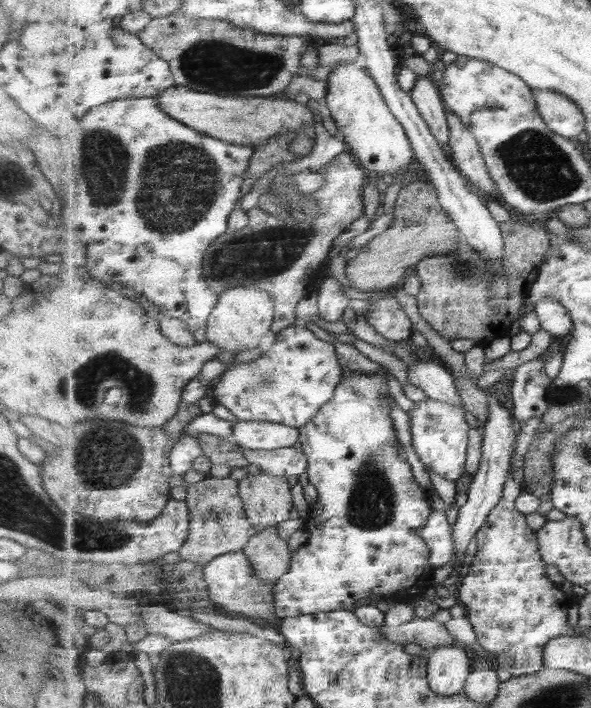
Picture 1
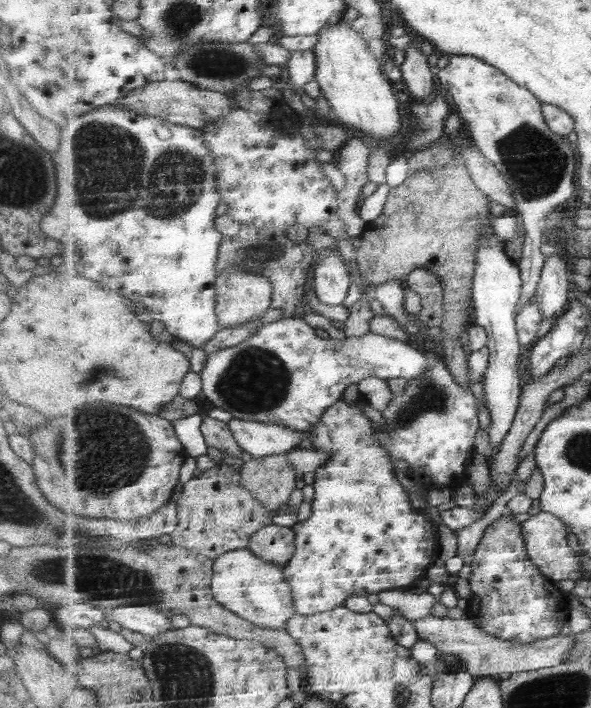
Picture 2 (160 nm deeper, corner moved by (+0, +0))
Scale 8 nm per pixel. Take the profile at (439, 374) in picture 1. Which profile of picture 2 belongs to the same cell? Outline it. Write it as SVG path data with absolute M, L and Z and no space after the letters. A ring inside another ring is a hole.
M281 318L263 325L249 340L206 355L204 369L200 372L203 394L215 407L231 412L234 418L285 426L297 432L313 430L325 411L337 404L351 384L359 384L368 376L383 380L418 377L427 368L427 356L411 343L369 333L344 339L320 338L315 329L303 319Z

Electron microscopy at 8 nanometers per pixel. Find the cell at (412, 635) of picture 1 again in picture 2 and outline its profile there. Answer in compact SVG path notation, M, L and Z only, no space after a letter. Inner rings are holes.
M431 614L414 623L421 639L434 644L443 654L447 653L460 658L466 666L466 671L476 678L551 669L559 666L566 659L574 645L574 634L569 636L559 634L532 643L503 640L498 636L490 635L469 616L454 619Z

